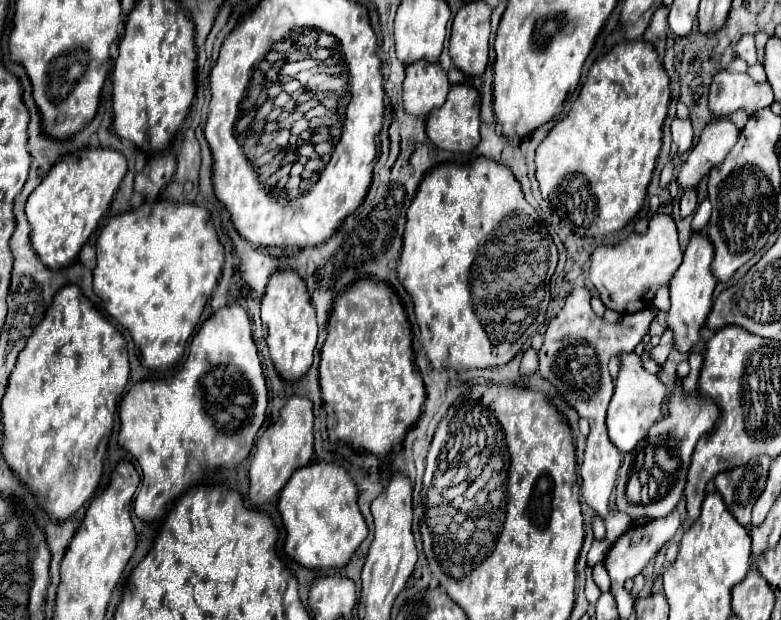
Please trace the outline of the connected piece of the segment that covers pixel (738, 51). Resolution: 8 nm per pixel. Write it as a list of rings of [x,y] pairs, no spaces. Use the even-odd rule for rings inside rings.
[[[744,35],[736,45],[734,45],[734,55],[744,59],[748,65],[756,63],[756,47],[754,47],[754,37]]]

